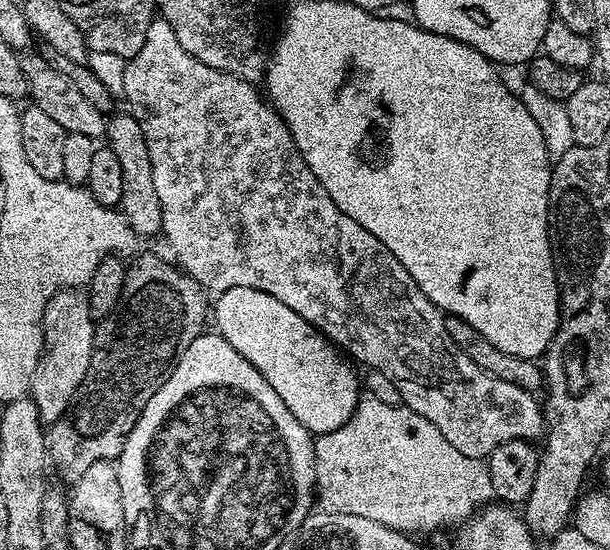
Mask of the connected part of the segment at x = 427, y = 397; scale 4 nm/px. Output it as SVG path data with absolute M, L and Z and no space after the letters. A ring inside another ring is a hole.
M161 17L151 19L146 26L146 36L141 49L127 62L124 69L122 95L130 106L127 107L129 114L136 117L140 129L144 131L148 161L152 161L152 185L156 185L156 197L160 197L161 234L166 235L167 241L170 242L177 266L191 275L203 289L210 293L221 293L233 287L247 287L272 293L276 301L284 301L284 305L288 305L292 313L300 313L304 321L308 321L314 328L321 331L351 360L359 359L360 362L367 363L372 370L379 371L384 378L391 379L395 389L398 390L397 398L405 406L420 413L420 417L432 421L432 425L436 425L436 429L440 429L440 433L444 433L444 437L448 437L448 441L452 441L452 445L456 445L456 449L460 449L460 453L468 457L485 460L500 445L513 439L537 440L537 435L539 438L544 431L544 411L539 400L537 403L534 400L535 396L529 391L520 389L520 385L512 385L508 381L500 381L500 377L492 377L492 373L484 373L484 369L480 369L480 365L476 365L476 361L472 361L472 357L464 354L456 345L456 341L448 337L443 312L439 311L435 303L428 301L428 297L424 297L416 281L412 281L408 269L404 269L404 265L400 265L400 261L392 257L388 248L379 239L372 237L372 233L368 233L364 225L356 225L356 221L352 221L352 217L348 217L348 213L341 211L336 201L328 197L328 189L324 189L324 185L316 181L316 173L312 173L304 157L300 157L300 149L296 141L292 141L292 133L288 133L284 121L263 98L260 91L258 96L258 91L259 88L255 84L246 83L240 77L229 75L220 69L212 69L196 61L196 57L192 57L192 53L188 53L184 45L176 41L176 33L172 33L172 25L168 25L168 21Z

